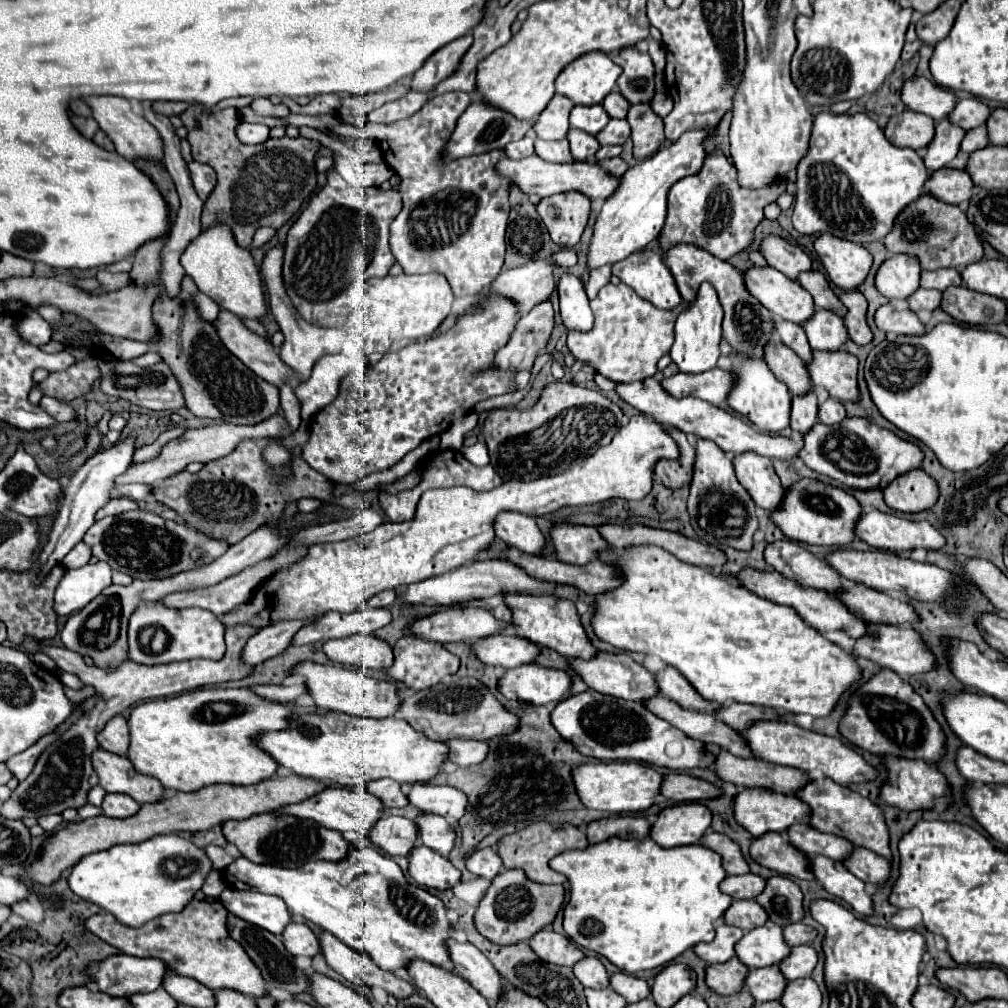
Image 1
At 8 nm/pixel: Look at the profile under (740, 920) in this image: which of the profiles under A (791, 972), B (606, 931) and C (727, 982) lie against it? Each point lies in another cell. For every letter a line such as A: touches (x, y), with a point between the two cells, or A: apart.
A: apart
B: touches (727, 909)
C: apart

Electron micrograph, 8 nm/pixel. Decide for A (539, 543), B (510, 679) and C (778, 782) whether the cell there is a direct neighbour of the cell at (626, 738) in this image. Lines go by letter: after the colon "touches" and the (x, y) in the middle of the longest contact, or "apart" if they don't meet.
A: apart
B: touches (563, 699)
C: touches (710, 753)

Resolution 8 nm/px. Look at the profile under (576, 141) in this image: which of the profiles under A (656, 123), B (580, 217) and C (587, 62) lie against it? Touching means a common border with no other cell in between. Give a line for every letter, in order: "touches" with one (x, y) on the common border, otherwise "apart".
A: apart
B: apart
C: apart

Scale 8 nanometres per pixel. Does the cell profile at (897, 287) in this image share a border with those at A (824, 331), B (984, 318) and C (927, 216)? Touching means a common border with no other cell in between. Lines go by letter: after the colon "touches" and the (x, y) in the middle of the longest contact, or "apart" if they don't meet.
A: apart
B: apart
C: touches (911, 255)

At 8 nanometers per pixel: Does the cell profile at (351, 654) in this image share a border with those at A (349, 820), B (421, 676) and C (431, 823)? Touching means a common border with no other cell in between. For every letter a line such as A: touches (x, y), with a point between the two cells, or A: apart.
A: apart
B: touches (393, 658)
C: apart

